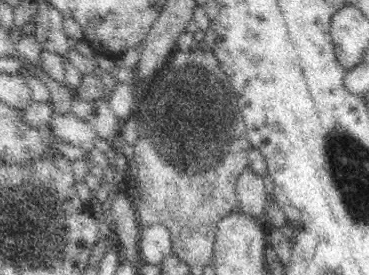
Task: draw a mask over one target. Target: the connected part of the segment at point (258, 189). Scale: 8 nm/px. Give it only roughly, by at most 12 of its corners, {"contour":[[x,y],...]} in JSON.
{"contour":[[247,169],[237,181],[238,211],[262,222],[269,199],[263,178]]}

